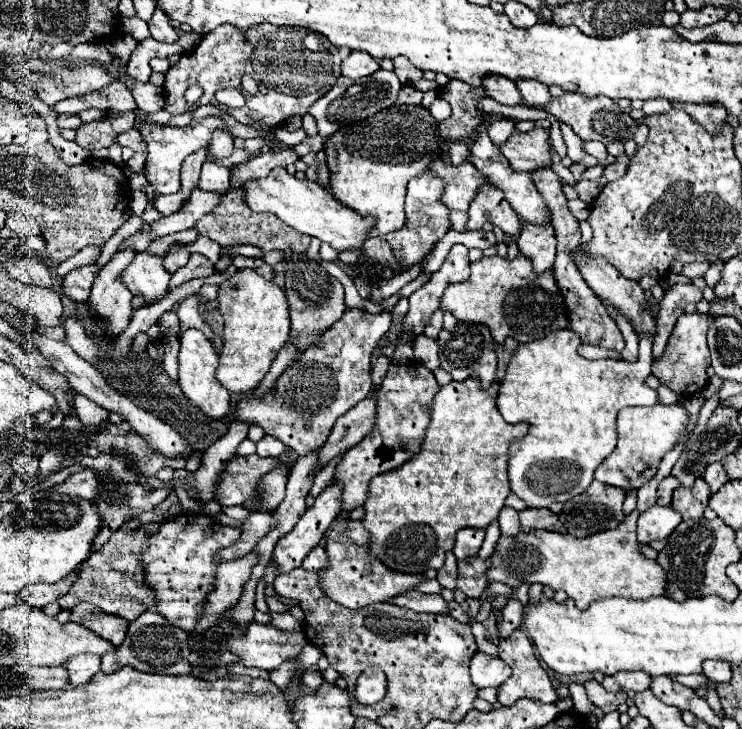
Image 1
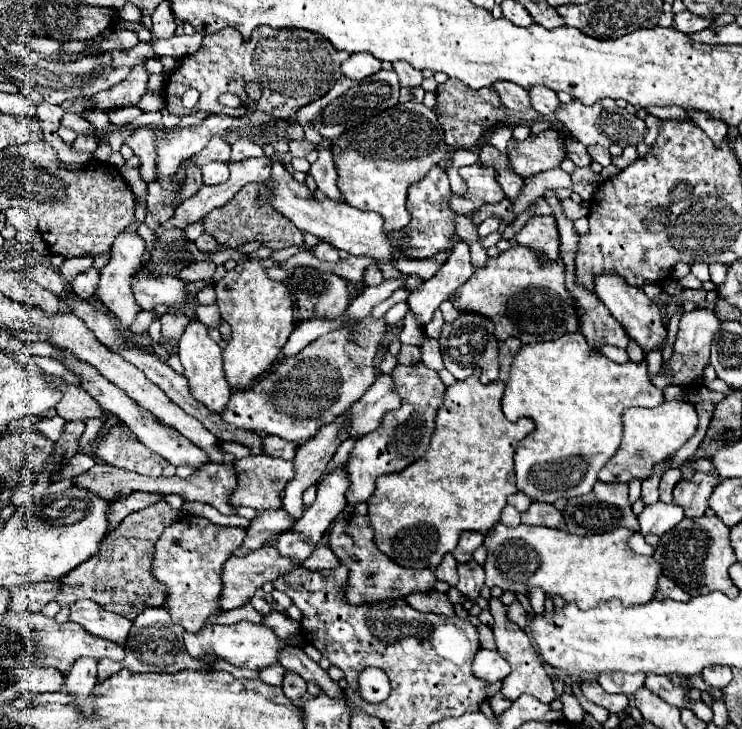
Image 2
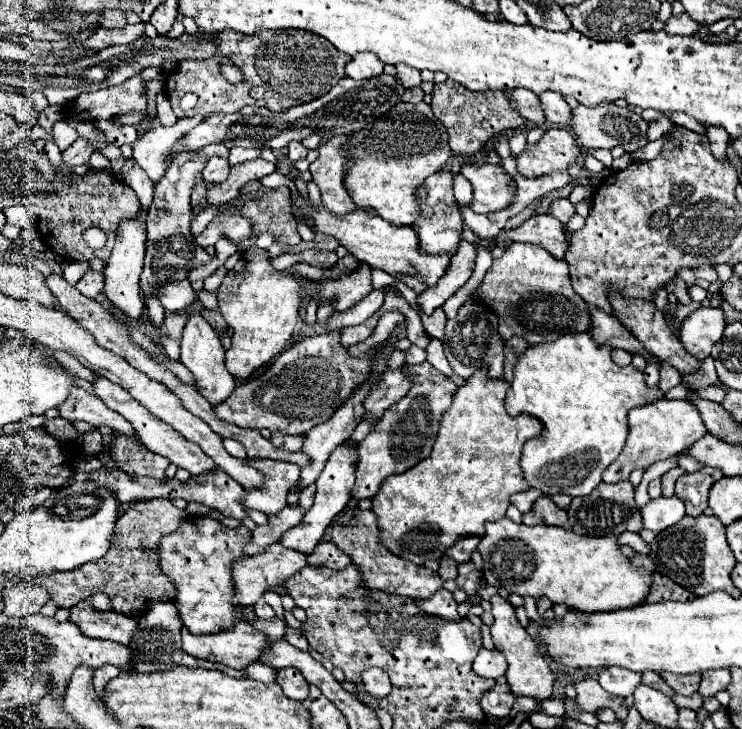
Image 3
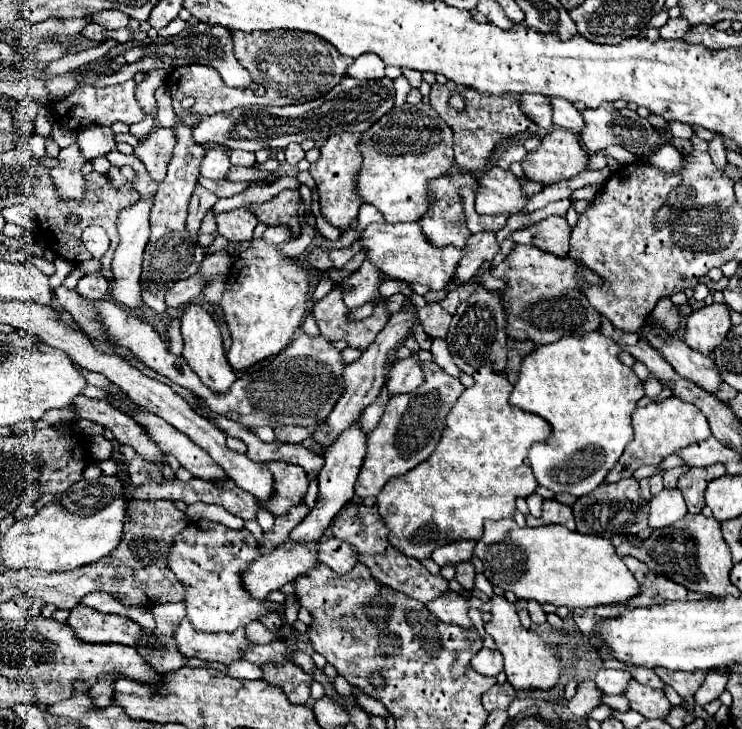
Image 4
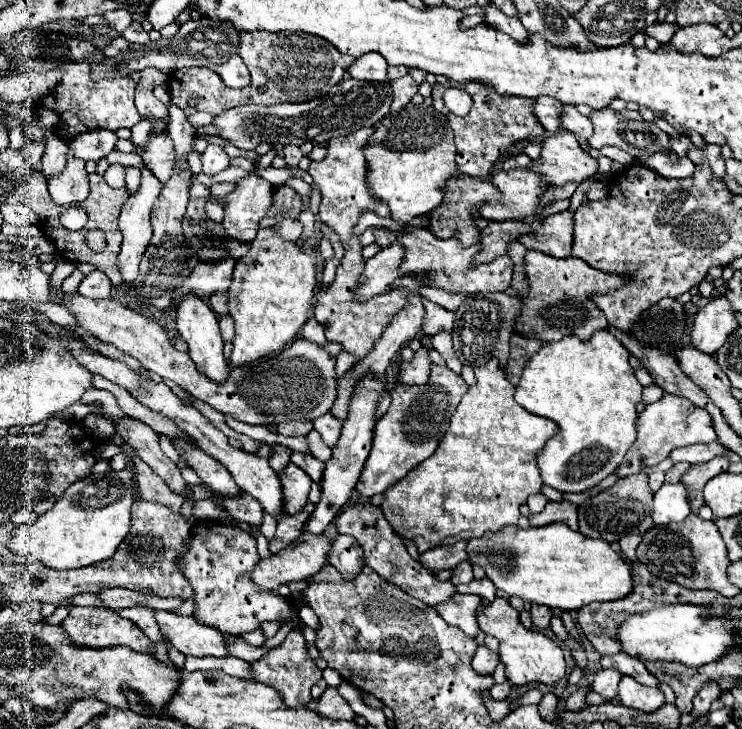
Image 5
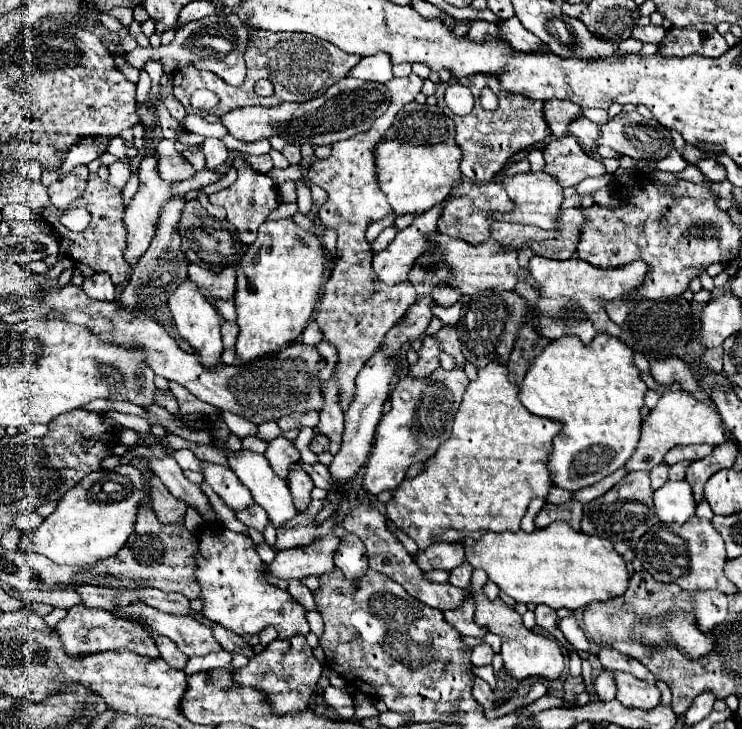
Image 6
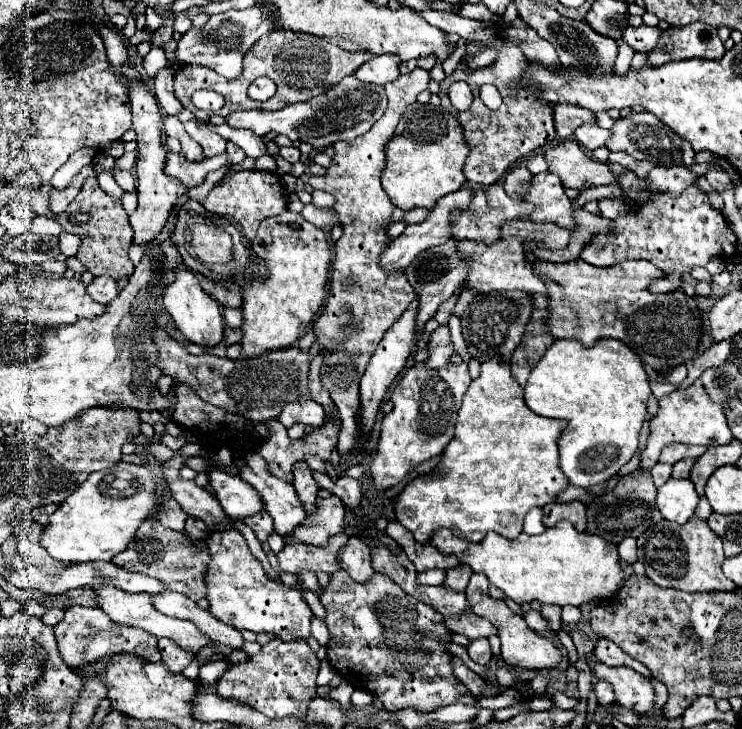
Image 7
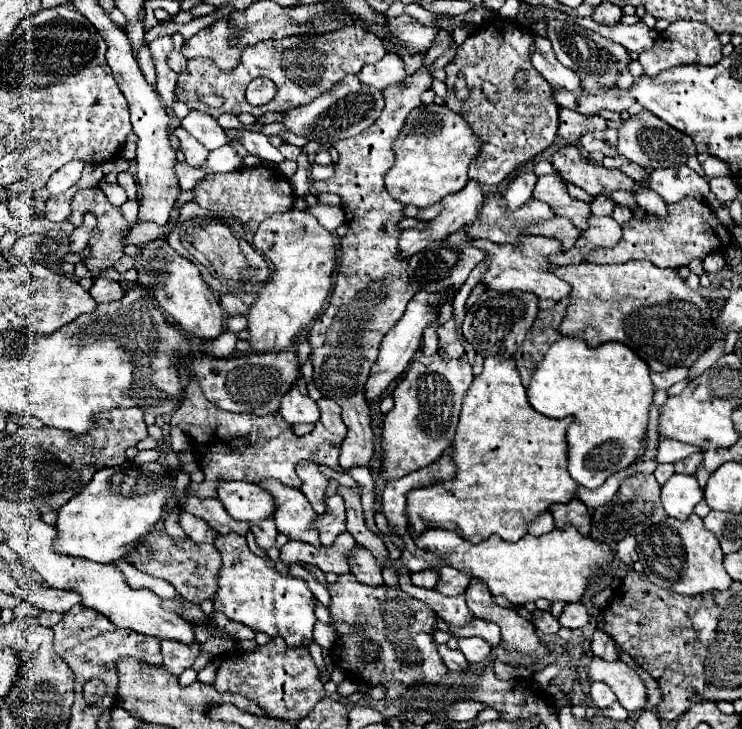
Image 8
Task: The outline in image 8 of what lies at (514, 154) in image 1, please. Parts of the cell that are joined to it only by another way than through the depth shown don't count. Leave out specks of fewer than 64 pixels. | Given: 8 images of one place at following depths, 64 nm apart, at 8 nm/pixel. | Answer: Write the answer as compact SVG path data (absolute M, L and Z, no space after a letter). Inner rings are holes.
M574 144L562 146L550 158L550 162L564 182L570 182L586 190L590 196L608 194L612 190L636 190L638 188L638 184L632 178L628 178L624 172L610 170L604 164L584 160L578 146Z

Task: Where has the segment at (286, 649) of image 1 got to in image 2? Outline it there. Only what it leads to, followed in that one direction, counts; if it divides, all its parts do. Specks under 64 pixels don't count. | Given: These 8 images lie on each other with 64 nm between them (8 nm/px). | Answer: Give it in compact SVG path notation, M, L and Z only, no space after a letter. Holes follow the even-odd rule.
M238 622L232 626L208 626L198 634L184 632L184 644L192 658L200 658L206 652L214 652L218 658L244 668L266 668L278 662L278 652L286 646L292 646L290 640L280 640L268 626L252 624L252 622Z

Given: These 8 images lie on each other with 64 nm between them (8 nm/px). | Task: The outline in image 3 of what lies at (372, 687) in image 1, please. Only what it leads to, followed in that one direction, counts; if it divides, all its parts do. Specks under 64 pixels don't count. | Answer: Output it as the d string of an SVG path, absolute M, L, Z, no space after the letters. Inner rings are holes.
M369 668L362 673L362 682L366 691L377 699L382 699L390 692L388 674L380 668Z

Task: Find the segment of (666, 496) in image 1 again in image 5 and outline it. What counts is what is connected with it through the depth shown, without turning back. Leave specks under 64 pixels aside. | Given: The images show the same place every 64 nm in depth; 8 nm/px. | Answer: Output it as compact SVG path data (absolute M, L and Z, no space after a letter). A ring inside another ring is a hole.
M678 462L678 464L674 464L668 472L666 472L666 482L668 484L676 484L676 482L680 482L680 476L688 470L690 466L686 464L686 462Z

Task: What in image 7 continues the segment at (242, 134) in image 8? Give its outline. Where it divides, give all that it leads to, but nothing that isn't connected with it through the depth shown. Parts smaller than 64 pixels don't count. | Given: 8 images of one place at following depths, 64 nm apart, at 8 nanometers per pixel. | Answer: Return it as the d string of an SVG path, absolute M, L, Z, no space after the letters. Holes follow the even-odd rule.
M218 124L218 126L212 126L212 132L220 134L222 138L226 140L232 140L236 146L240 146L250 158L258 158L262 154L268 154L268 150L264 148L262 144L262 138L256 136L254 132L250 130L234 130L230 128L228 124Z

